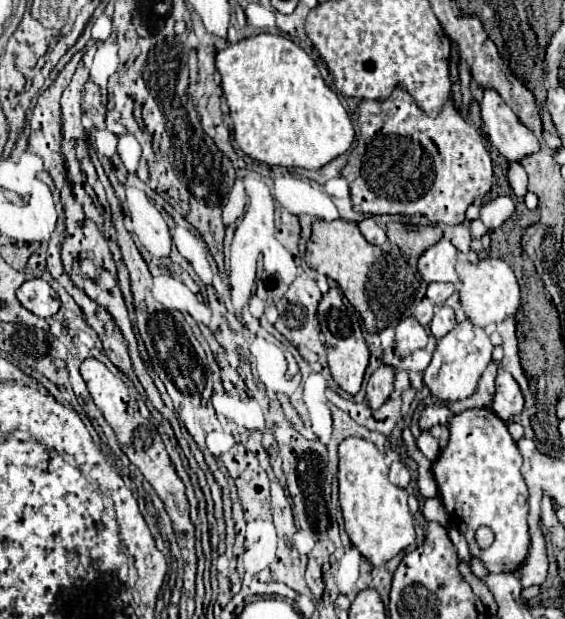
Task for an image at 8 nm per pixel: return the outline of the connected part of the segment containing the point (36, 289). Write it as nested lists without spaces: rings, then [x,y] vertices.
[[[31,279],[25,281],[17,289],[17,299],[25,309],[39,317],[49,317],[59,311],[59,295],[57,291],[43,279]]]

